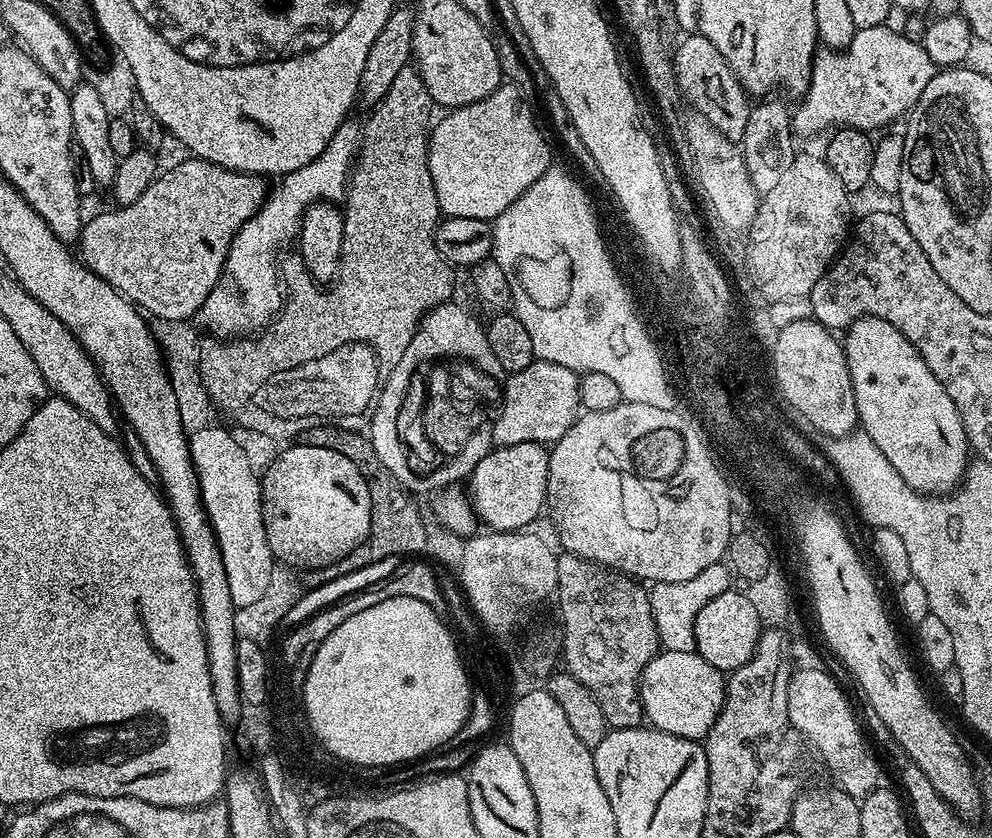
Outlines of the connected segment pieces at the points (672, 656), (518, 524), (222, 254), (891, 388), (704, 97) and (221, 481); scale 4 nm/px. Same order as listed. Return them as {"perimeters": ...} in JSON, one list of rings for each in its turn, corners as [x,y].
{"perimeters":[[[[659,651],[640,675],[644,720],[651,727],[678,738],[703,741],[724,709],[725,673],[694,652]]],[[[534,442],[493,447],[474,466],[470,477],[470,499],[481,525],[493,532],[518,532],[532,526],[536,515],[546,508],[548,498],[549,449]]],[[[187,159],[182,161],[181,164],[174,165],[169,172],[161,171],[154,183],[146,186],[146,190],[142,190],[142,198],[138,198],[138,202],[113,207],[113,212],[100,212],[97,216],[90,217],[89,220],[87,217],[80,229],[80,239],[78,241],[80,252],[78,251],[78,256],[84,267],[89,272],[98,274],[107,284],[111,284],[113,288],[117,288],[120,293],[127,296],[137,308],[156,320],[191,321],[199,313],[203,303],[206,302],[206,298],[209,297],[210,292],[214,290],[216,284],[220,281],[220,275],[224,273],[224,263],[227,262],[227,254],[236,232],[259,211],[264,204],[265,197],[270,192],[269,185],[264,185],[267,184],[265,177],[251,176],[248,172],[226,170],[222,166],[211,164],[205,160]]],[[[861,316],[843,333],[844,357],[856,399],[859,427],[886,454],[886,462],[915,492],[947,494],[964,479],[970,449],[950,394],[934,378],[918,349],[890,322]]],[[[688,34],[683,37],[677,48],[671,53],[672,72],[676,76],[676,85],[685,101],[693,104],[695,111],[720,131],[727,140],[740,142],[744,139],[746,122],[750,111],[750,97],[744,91],[740,80],[730,70],[726,58],[718,54],[714,42],[699,34]]],[[[207,426],[191,433],[188,445],[200,483],[204,509],[222,550],[226,579],[230,582],[230,598],[234,598],[234,606],[240,608],[253,605],[266,594],[270,586],[274,557],[272,544],[268,541],[261,477],[257,469],[250,466],[250,458],[246,458],[242,446],[238,446],[236,436],[224,428],[214,427]]]]}

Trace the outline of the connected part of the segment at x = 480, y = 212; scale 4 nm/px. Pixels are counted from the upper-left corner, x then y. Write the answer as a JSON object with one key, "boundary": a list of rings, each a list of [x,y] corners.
{"boundary":[[[506,82],[492,91],[485,99],[480,99],[478,102],[467,104],[464,107],[451,109],[444,114],[445,117],[441,121],[439,119],[433,125],[429,133],[428,165],[430,166],[431,181],[434,182],[435,194],[438,197],[439,208],[445,217],[478,218],[479,220],[493,221],[504,213],[525,190],[532,186],[548,167],[551,167],[550,146],[544,138],[529,106],[529,101],[523,97],[518,87]]]}

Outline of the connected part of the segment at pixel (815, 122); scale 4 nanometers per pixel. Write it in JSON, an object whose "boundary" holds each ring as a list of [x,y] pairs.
{"boundary":[[[879,24],[869,28],[858,28],[850,46],[843,50],[820,50],[812,59],[810,86],[806,89],[800,104],[791,113],[792,132],[797,137],[807,138],[827,133],[838,128],[859,128],[873,130],[884,128],[891,120],[907,117],[912,107],[922,98],[922,90],[930,86],[936,77],[938,66],[930,62],[920,40],[912,40],[903,31],[895,32],[892,26]]]}

